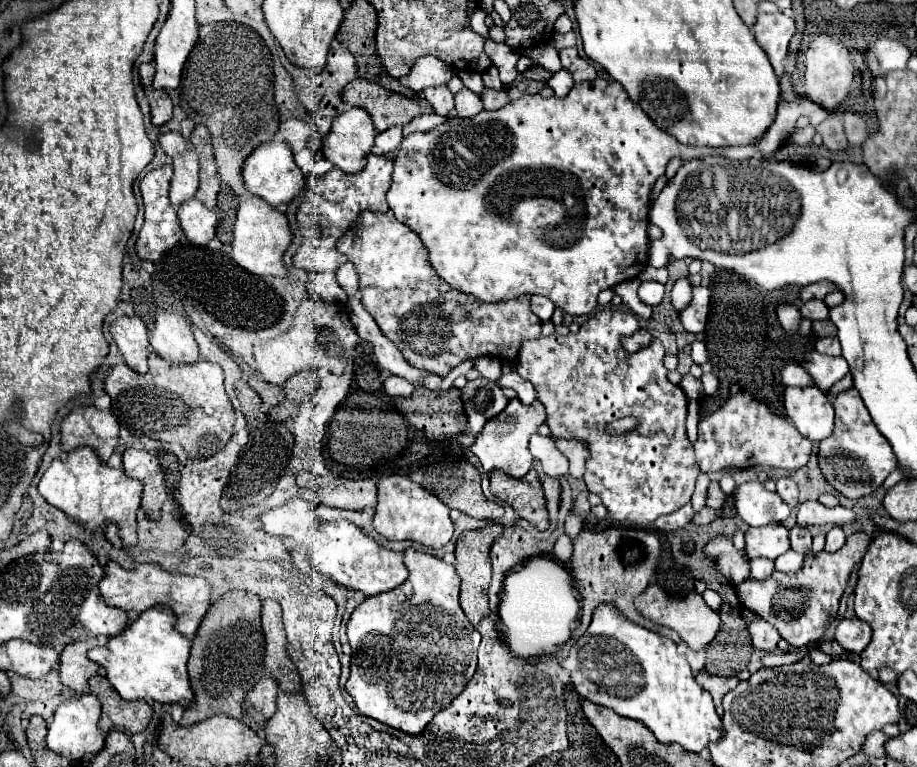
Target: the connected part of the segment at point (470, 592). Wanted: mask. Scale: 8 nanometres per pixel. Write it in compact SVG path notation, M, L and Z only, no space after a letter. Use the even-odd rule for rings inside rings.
M488 523L486 527L474 529L474 531L464 531L458 541L456 541L456 573L462 579L460 585L460 605L468 617L468 621L472 625L478 625L488 613L488 585L490 585L490 575L492 575L492 563L490 563L490 545L494 543L494 539L502 533L502 525L500 523Z

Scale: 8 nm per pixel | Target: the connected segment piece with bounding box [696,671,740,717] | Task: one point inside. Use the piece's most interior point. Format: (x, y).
(718, 686)

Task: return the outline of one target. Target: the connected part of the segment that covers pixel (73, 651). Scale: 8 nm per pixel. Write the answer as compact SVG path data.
M96 639L70 643L60 653L60 665L58 665L60 681L66 687L74 689L78 695L84 693L88 679L98 671L98 665L86 657L86 653L92 647L96 647Z

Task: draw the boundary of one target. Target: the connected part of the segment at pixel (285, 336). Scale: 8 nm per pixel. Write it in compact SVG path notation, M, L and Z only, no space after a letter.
M312 295L300 305L290 331L278 335L272 341L256 343L254 357L260 375L268 383L284 385L290 375L302 369L328 369L330 373L334 371L334 375L342 375L346 359L350 357L350 351L358 345L358 341L360 337L350 323L348 309L342 303L324 303L320 297Z

